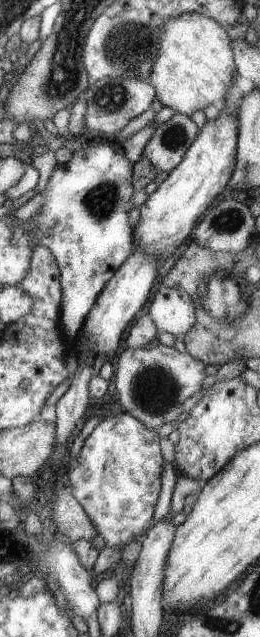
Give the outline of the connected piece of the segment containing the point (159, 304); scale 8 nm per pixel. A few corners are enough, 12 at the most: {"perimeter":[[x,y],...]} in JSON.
{"perimeter":[[163,286],[149,315],[158,332],[181,338],[195,322],[195,304]]}

